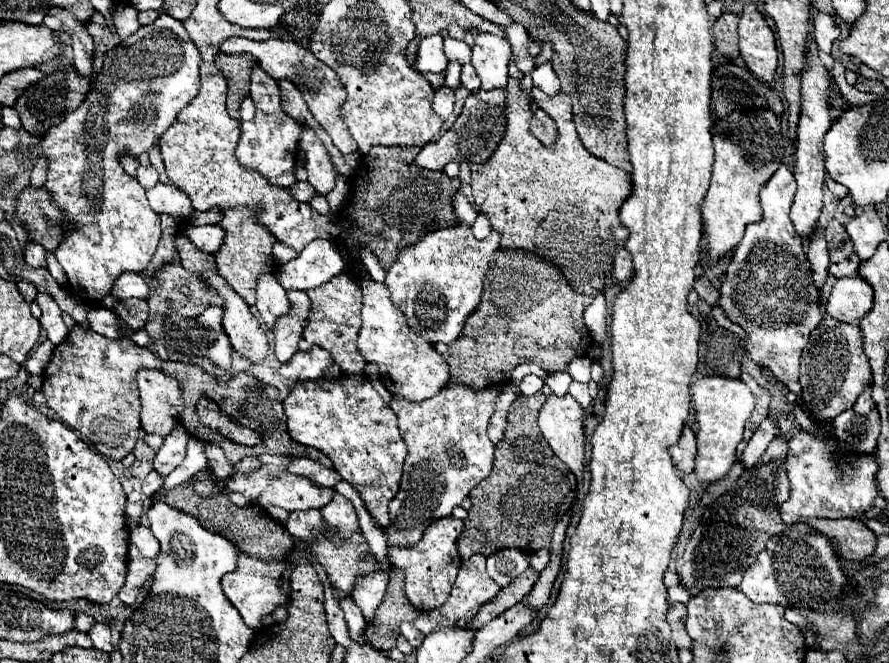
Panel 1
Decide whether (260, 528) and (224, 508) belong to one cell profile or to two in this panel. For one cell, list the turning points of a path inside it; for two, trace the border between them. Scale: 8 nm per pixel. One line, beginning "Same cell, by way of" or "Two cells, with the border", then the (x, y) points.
Same cell, by way of (241, 528)

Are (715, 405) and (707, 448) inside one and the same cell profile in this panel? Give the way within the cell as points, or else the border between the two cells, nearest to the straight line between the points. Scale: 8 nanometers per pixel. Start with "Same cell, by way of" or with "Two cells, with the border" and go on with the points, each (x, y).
Same cell, by way of (717, 435)

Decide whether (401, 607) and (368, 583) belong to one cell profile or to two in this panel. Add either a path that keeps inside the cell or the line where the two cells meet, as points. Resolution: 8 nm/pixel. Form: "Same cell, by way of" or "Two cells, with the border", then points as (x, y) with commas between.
Two cells, with the border (367, 625), (371, 625), (374, 622), (380, 603), (382, 602), (384, 595), (386, 595), (389, 574)

